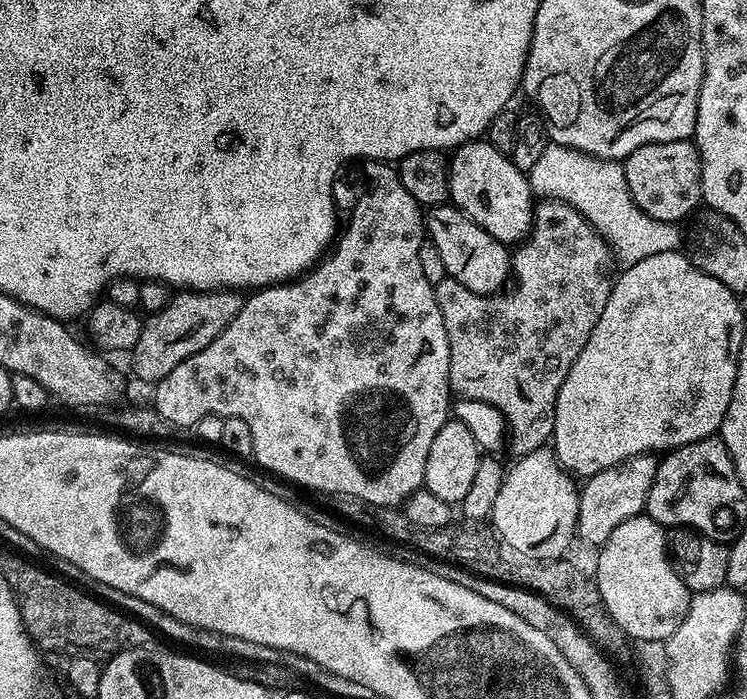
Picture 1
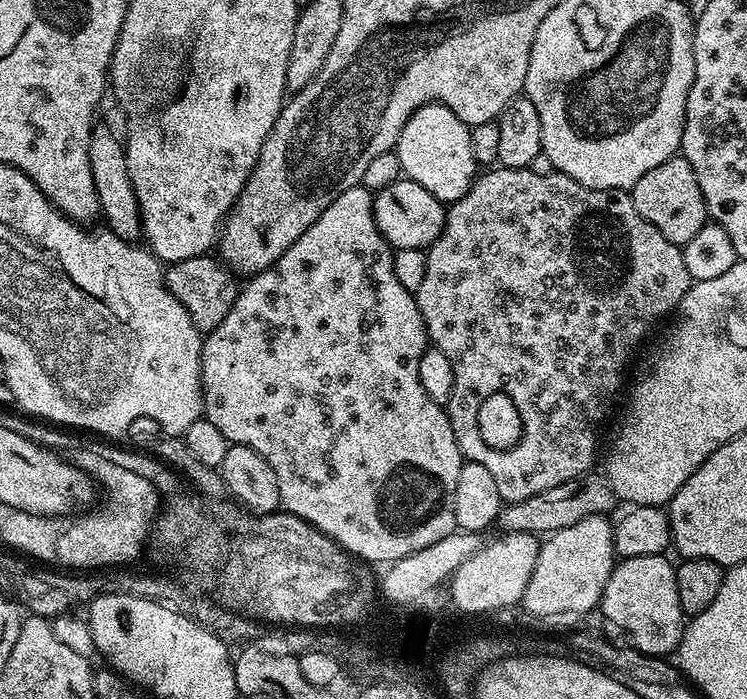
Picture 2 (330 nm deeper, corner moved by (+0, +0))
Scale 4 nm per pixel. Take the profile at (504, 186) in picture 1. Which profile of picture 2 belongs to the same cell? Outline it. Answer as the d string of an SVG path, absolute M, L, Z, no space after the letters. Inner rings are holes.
M427 104L410 117L395 146L396 157L401 173L407 179L426 186L434 198L450 205L462 198L470 190L478 175L478 165L474 158L474 149L470 146L469 125L463 124L445 104Z

